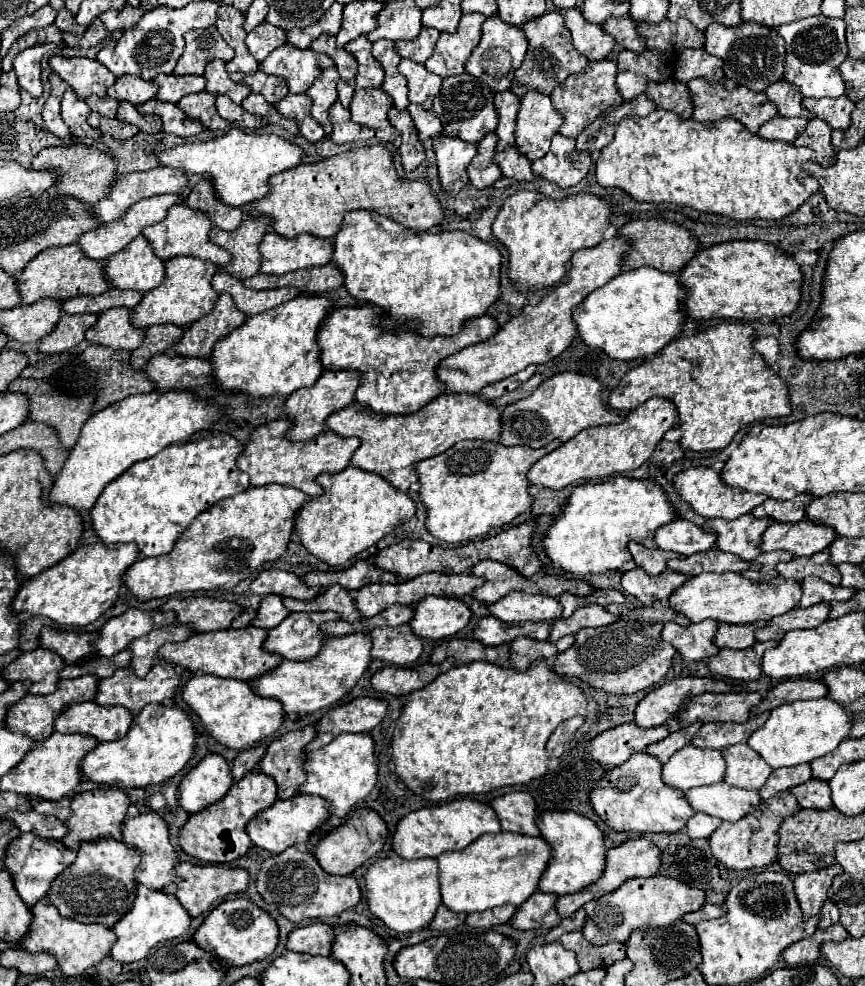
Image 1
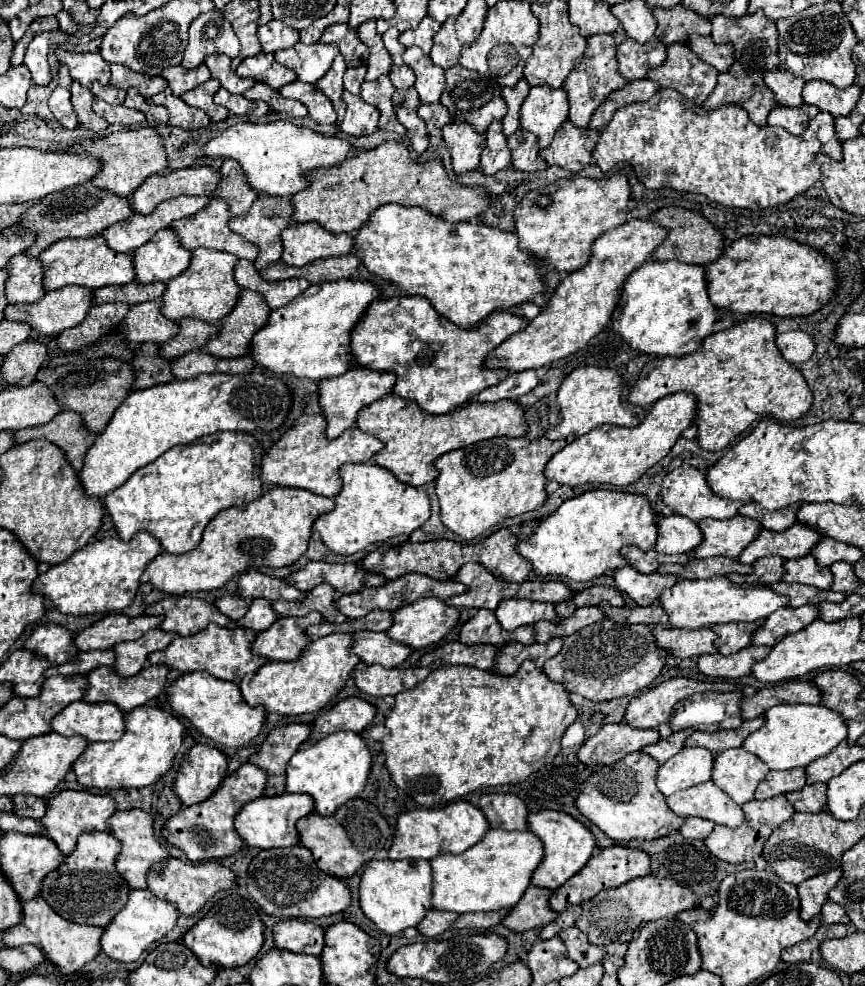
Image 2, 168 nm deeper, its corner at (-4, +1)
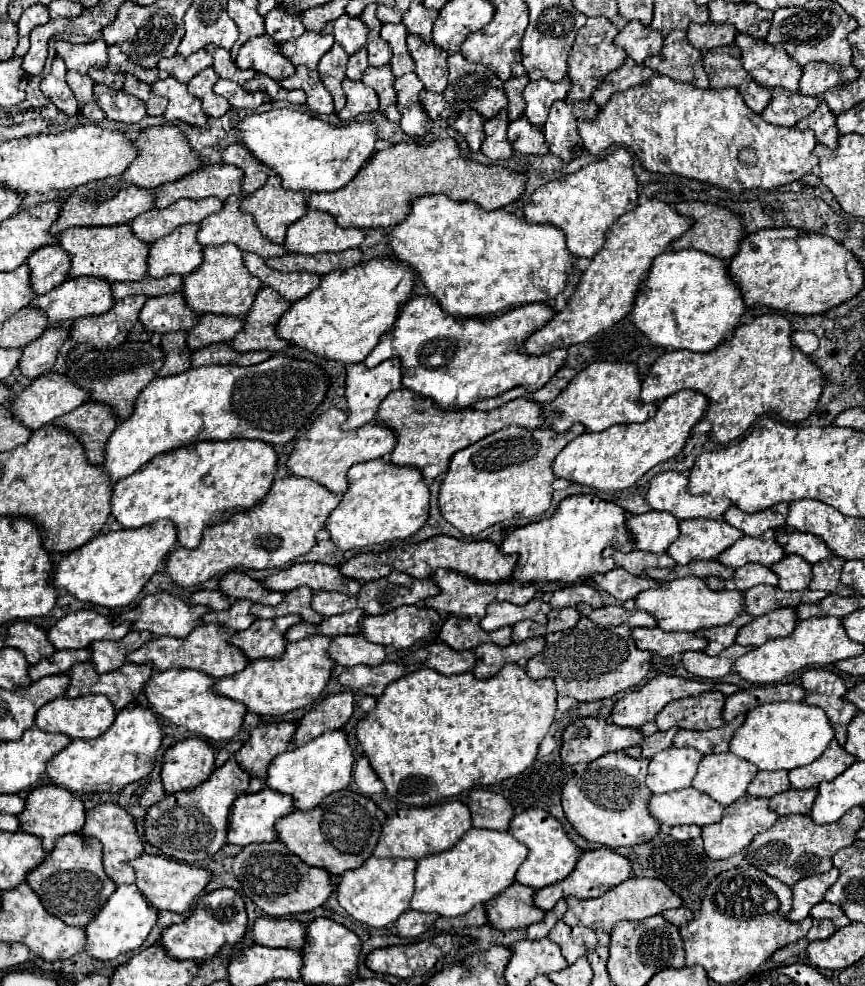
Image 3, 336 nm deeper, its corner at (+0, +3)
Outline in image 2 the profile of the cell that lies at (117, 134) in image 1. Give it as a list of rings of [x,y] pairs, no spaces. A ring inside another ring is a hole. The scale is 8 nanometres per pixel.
[[[94,100],[94,112],[102,118],[106,118],[110,124],[120,124],[120,126],[138,126],[142,124],[146,118],[140,110],[134,108],[126,108],[126,106],[114,106],[102,100]]]

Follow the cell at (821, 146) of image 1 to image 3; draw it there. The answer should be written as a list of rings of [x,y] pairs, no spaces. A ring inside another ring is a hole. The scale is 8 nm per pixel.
[[[822,100],[820,106],[806,118],[796,124],[800,130],[814,130],[820,144],[828,146],[830,150],[838,148],[838,128],[836,128],[836,116],[830,112],[828,104]]]

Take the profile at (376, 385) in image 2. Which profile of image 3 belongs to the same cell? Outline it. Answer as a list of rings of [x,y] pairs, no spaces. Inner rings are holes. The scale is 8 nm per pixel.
[[[388,358],[386,362],[380,362],[376,368],[366,368],[362,362],[360,364],[350,364],[346,368],[346,402],[348,402],[348,418],[342,424],[344,430],[352,430],[358,426],[364,426],[376,418],[376,408],[378,404],[394,390],[402,388],[400,384],[400,360],[398,358]]]

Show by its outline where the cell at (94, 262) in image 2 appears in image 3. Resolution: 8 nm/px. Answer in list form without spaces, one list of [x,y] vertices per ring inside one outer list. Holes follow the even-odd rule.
[[[122,224],[122,226],[74,226],[68,228],[64,232],[60,232],[58,236],[58,246],[64,248],[64,252],[70,256],[70,278],[78,278],[78,276],[96,276],[108,282],[128,282],[128,280],[142,280],[146,276],[146,252],[150,248],[150,244],[138,240],[132,232],[130,226]]]

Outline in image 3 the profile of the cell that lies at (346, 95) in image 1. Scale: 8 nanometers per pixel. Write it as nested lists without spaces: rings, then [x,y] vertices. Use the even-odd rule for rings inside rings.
[[[366,50],[356,52],[354,56],[350,56],[348,66],[346,66],[346,78],[350,78],[350,80],[360,80],[362,74],[364,74],[364,70],[368,68],[368,60],[366,60],[366,58],[368,58]]]

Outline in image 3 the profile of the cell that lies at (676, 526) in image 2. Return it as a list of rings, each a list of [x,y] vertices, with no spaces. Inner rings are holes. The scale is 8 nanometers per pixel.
[[[646,512],[628,518],[628,530],[634,538],[634,548],[642,552],[662,554],[680,536],[680,520],[668,512]]]

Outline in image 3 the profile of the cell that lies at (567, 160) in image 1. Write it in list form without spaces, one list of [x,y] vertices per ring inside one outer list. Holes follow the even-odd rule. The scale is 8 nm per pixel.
[[[564,100],[556,102],[550,108],[548,120],[544,124],[544,136],[548,144],[548,152],[558,156],[564,162],[572,162],[582,154],[582,138],[578,134],[580,122],[590,122],[598,114],[596,104],[566,104]]]

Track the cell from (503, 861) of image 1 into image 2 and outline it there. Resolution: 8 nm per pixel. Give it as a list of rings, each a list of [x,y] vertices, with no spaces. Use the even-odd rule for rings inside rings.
[[[488,830],[480,842],[466,852],[452,856],[442,854],[430,860],[432,866],[432,908],[456,914],[490,912],[498,908],[512,908],[530,884],[532,872],[544,856],[542,842],[526,832]]]

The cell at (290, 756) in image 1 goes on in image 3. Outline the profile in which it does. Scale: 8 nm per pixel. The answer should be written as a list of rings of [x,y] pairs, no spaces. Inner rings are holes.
[[[272,722],[254,728],[250,740],[234,754],[242,770],[250,774],[250,786],[246,792],[258,792],[266,788],[266,772],[270,762],[286,752],[296,726],[292,722]]]

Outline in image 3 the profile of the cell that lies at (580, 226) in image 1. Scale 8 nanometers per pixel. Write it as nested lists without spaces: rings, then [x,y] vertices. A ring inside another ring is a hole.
[[[618,148],[608,158],[534,190],[530,202],[524,206],[524,220],[530,224],[552,224],[564,232],[566,246],[574,258],[592,258],[602,248],[604,234],[618,216],[636,208],[636,188],[632,156],[624,148]]]

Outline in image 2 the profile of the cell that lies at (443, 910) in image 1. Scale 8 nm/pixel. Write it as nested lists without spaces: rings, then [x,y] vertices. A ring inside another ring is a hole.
[[[430,908],[430,910],[426,912],[426,916],[424,916],[424,920],[422,920],[416,928],[418,928],[418,932],[420,932],[422,936],[434,938],[434,936],[446,932],[456,918],[458,918],[458,914],[454,914],[454,912],[440,912],[440,910]]]

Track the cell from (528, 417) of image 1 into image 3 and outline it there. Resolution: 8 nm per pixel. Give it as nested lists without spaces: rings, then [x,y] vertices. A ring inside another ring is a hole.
[[[594,362],[578,372],[554,400],[542,404],[544,424],[554,432],[564,434],[574,422],[584,424],[588,432],[602,432],[614,424],[646,422],[656,414],[656,404],[644,404],[640,400],[640,384],[634,364]]]

